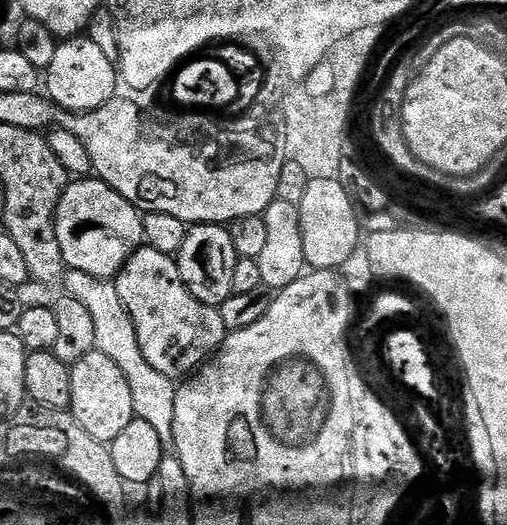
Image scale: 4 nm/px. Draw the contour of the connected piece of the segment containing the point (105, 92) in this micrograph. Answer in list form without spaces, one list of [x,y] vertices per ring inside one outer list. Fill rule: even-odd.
[[[86,35],[61,40],[54,51],[54,59],[46,70],[46,96],[53,105],[69,113],[93,113],[117,96],[118,65],[106,59],[103,51]]]

